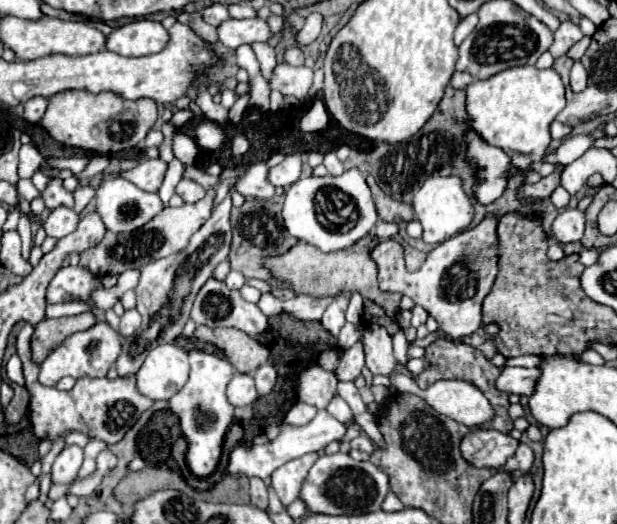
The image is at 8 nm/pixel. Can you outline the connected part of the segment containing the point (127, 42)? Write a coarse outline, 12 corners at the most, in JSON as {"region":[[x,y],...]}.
{"region":[[136,20],[116,28],[106,48],[122,56],[160,52],[168,32]]}

